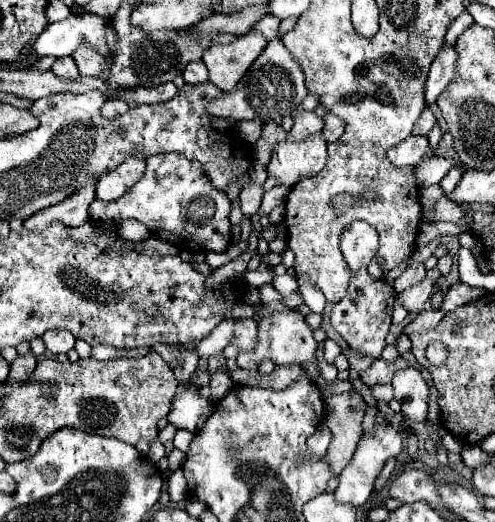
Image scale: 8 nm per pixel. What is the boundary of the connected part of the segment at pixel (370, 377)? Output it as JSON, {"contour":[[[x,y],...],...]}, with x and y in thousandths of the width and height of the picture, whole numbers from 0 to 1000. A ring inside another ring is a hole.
{"contour":[[[762,690],[762,693],[749,697],[745,709],[737,709],[737,716],[729,716],[729,728],[733,728],[745,743],[754,743],[754,739],[762,739],[762,736],[786,736],[790,724],[794,724],[794,716],[798,716],[798,709],[802,709],[798,701],[782,697],[782,693],[774,693],[774,690]]]}

